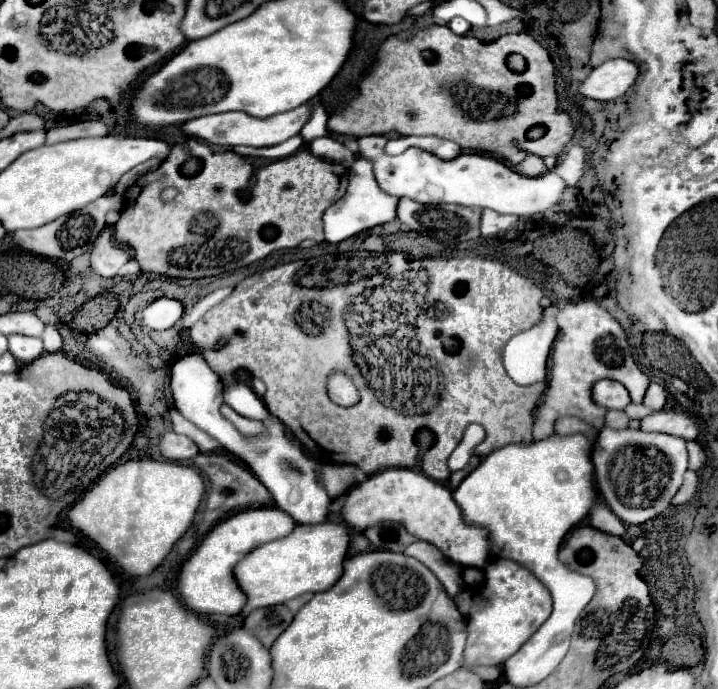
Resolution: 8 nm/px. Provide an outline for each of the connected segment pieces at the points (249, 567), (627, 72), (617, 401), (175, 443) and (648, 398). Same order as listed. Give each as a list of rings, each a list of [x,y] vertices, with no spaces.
[[[324,522],[316,526],[296,526],[288,536],[272,540],[248,552],[236,566],[234,576],[246,594],[240,616],[248,616],[256,608],[284,604],[306,592],[324,592],[336,584],[342,574],[342,562],[348,550],[348,526],[342,522]]]
[[[624,58],[608,60],[586,76],[578,92],[590,100],[610,102],[624,96],[626,90],[634,84],[636,76],[638,76],[638,66],[634,62]]]
[[[600,380],[592,386],[592,400],[608,410],[622,410],[630,404],[628,390],[616,380]]]
[[[172,432],[172,438],[160,438],[158,440],[158,450],[164,458],[176,460],[176,462],[194,458],[198,454],[196,444],[190,442],[186,436],[180,436],[176,432]]]
[[[652,382],[652,384],[648,386],[648,390],[646,390],[646,394],[644,394],[642,404],[644,404],[644,406],[648,406],[648,408],[652,408],[652,410],[662,410],[664,402],[666,402],[664,386],[660,386],[660,384],[654,384],[654,382]]]

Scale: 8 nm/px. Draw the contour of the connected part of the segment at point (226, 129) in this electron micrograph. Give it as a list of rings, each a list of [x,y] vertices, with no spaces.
[[[308,104],[294,108],[294,110],[288,110],[288,112],[282,112],[282,114],[276,114],[276,116],[270,116],[270,118],[264,118],[264,120],[250,118],[244,112],[224,112],[224,114],[194,118],[194,120],[182,124],[180,130],[182,130],[184,136],[192,136],[192,138],[204,140],[208,144],[218,144],[218,146],[238,146],[238,144],[244,144],[244,146],[274,146],[274,144],[280,144],[286,138],[298,134],[302,130],[306,118],[308,118],[308,112],[310,112]]]

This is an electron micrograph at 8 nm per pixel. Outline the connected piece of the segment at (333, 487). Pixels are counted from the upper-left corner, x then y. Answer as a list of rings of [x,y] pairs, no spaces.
[[[322,464],[318,472],[318,482],[326,488],[328,496],[334,500],[350,490],[350,486],[356,484],[354,478],[356,466],[354,464],[342,464],[342,466],[332,466],[332,464]]]

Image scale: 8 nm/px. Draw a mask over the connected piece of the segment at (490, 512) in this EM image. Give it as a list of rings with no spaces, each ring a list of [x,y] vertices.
[[[552,434],[540,442],[532,442],[528,446],[524,444],[508,444],[492,454],[488,454],[480,466],[476,470],[472,470],[462,482],[460,486],[456,488],[456,492],[452,492],[452,498],[454,502],[458,502],[460,506],[460,512],[464,512],[464,522],[468,524],[476,524],[476,526],[482,526],[488,530],[488,538],[490,538],[490,551],[489,558],[495,560],[496,558],[507,558],[518,562],[520,566],[528,568],[536,578],[540,578],[540,582],[548,588],[548,586],[564,586],[564,570],[560,570],[560,560],[558,560],[558,548],[560,548],[560,542],[562,538],[566,536],[566,532],[570,528],[574,528],[576,524],[580,524],[586,516],[588,516],[588,510],[592,506],[592,500],[596,498],[596,488],[594,488],[594,466],[592,466],[592,460],[588,456],[588,442],[584,442],[584,436],[582,434],[572,434],[572,436],[558,436],[558,434]]]

